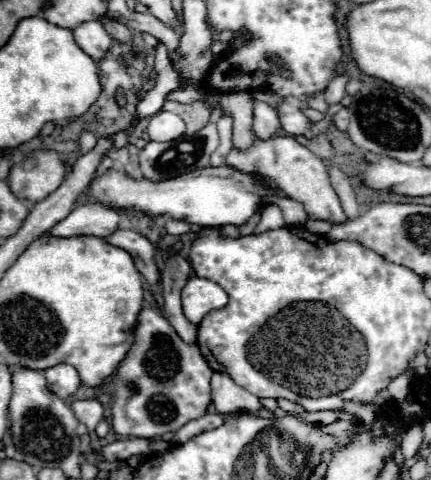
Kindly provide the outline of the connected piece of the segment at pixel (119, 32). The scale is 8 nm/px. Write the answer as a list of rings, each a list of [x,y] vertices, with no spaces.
[[[108,20],[104,26],[106,26],[106,32],[108,32],[114,40],[118,40],[118,42],[132,42],[132,30],[126,28],[124,24],[120,24],[120,22],[116,22],[116,20]]]

